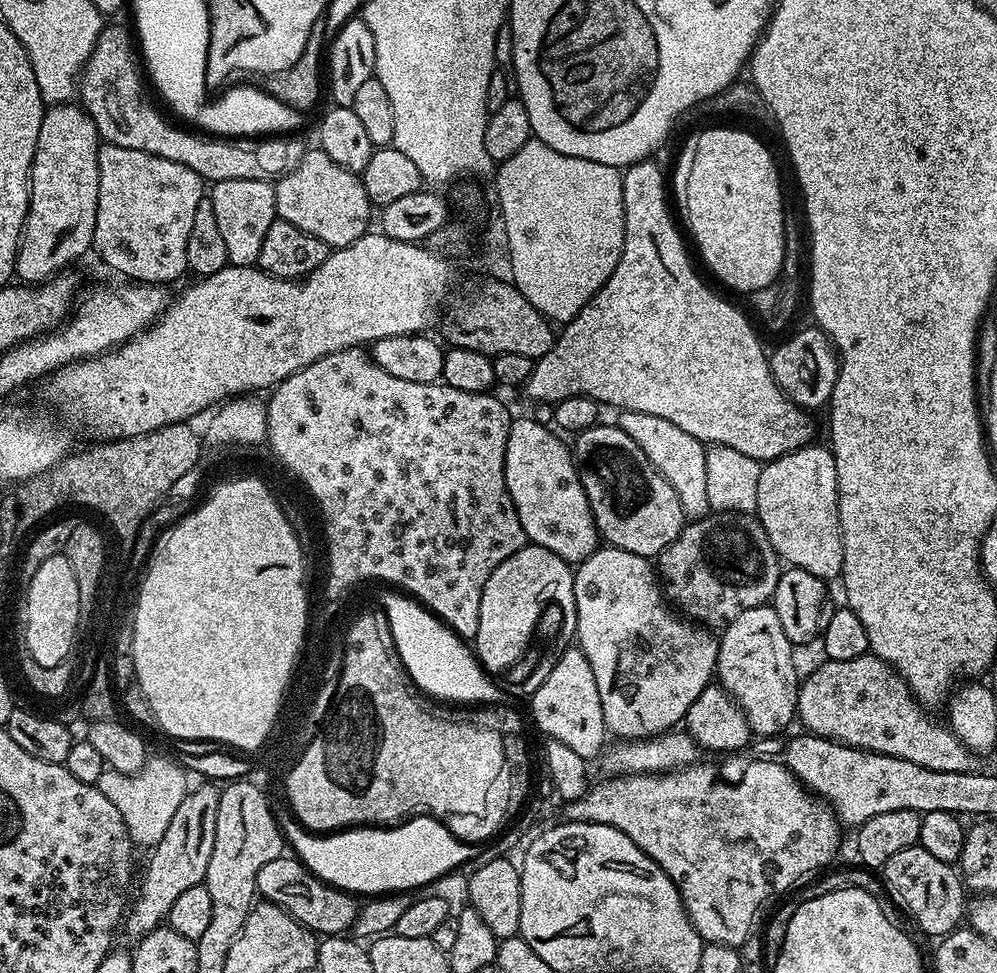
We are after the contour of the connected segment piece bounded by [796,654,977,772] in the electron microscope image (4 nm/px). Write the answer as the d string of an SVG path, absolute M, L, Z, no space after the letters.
M871 654L850 658L846 662L825 659L808 677L803 677L796 714L799 723L804 723L813 736L823 736L826 740L836 740L851 748L861 748L867 752L881 752L906 762L914 762L926 770L939 772L970 772L977 767L977 757L952 733L947 723L939 724L931 716L929 709L921 704L908 689L905 682L882 658Z

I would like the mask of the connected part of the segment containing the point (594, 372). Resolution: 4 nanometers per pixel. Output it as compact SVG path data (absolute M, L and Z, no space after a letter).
M655 159L639 160L637 164L623 169L622 172L622 198L624 199L624 245L622 254L618 258L618 266L614 266L614 274L606 278L604 285L582 306L582 310L571 320L559 329L558 335L553 339L552 349L549 350L541 360L535 361L532 373L526 385L528 396L532 400L545 400L548 406L555 406L560 400L574 398L575 396L585 396L595 400L601 406L616 408L620 412L641 412L642 414L654 414L658 418L666 418L666 422L674 422L681 430L686 430L686 434L694 434L705 446L721 444L733 450L738 450L741 454L746 454L747 458L752 458L759 462L776 460L780 456L785 456L788 452L793 452L799 448L804 448L813 443L816 428L812 425L812 420L805 409L800 408L788 397L778 386L778 382L772 376L772 366L769 353L764 352L760 345L760 340L756 337L756 332L752 329L752 324L731 304L728 300L723 300L712 288L704 285L704 280L692 269L692 260L688 257L688 252L684 249L684 240L680 237L680 232L676 229L676 224L672 221L672 212L668 209L668 196L664 193L664 172L655 164Z

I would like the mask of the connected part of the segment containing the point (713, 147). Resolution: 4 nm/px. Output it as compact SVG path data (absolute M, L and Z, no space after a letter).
M708 126L705 132L692 136L684 144L680 152L680 161L676 164L676 192L680 195L680 204L684 207L684 216L688 219L688 228L696 239L696 248L700 251L702 259L708 263L708 268L728 288L737 288L740 292L751 294L760 288L768 288L776 281L784 267L784 192L780 189L780 172L776 169L776 160L772 152L756 136L743 132L740 128L716 128L720 126Z

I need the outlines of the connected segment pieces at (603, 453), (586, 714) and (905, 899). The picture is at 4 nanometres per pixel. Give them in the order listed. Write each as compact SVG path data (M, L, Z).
M615 423L595 424L593 428L579 433L575 440L576 471L579 472L580 481L586 490L597 532L611 547L621 548L639 556L659 557L660 552L666 550L666 546L670 546L670 542L680 537L686 523L684 511L678 502L678 494L674 494L670 482L666 482L666 478L658 474L658 470L648 461L646 454L642 454L638 442L634 442L634 438L630 438L630 434L623 432Z
M579 646L565 647L556 659L554 670L537 685L532 692L532 720L545 732L545 737L570 746L570 750L586 762L591 761L591 756L599 757L606 748L606 729L602 698L598 698L598 682L594 682L594 670L590 670L586 654L582 654Z
M917 846L898 850L884 864L882 879L887 899L892 899L926 935L943 938L961 927L966 916L966 889L961 873L953 865L938 862L934 854Z

